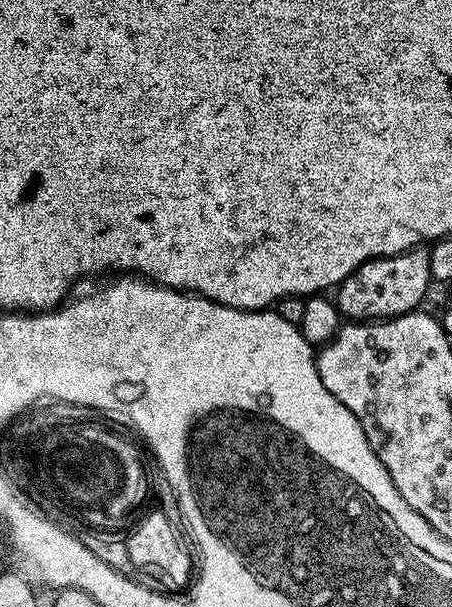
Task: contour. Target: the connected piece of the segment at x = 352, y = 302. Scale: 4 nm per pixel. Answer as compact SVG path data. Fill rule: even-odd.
M418 246L401 252L398 256L380 256L363 262L335 289L337 311L349 322L391 320L422 307L431 287L431 262L429 253Z

